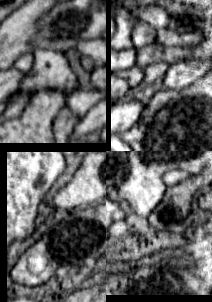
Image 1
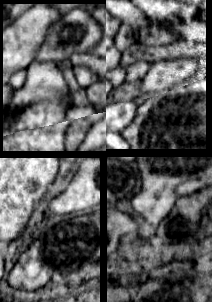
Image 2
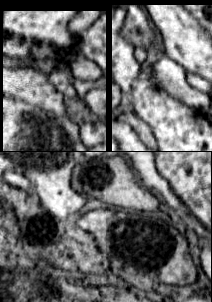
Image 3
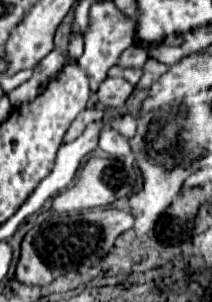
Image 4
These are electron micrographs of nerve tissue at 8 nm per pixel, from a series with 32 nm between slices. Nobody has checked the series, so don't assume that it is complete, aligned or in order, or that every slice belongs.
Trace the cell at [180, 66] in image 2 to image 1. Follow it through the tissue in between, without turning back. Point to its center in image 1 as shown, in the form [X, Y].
[184, 72]

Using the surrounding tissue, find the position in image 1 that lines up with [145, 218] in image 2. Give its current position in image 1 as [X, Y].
[136, 206]

